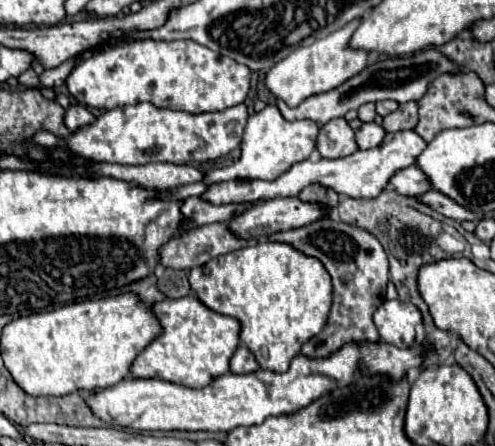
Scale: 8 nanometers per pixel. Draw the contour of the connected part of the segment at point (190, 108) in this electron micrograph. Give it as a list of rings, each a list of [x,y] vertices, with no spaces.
[[[142,40],[142,42],[132,42],[120,48],[112,48],[108,52],[100,52],[80,62],[68,74],[66,88],[78,100],[78,104],[98,108],[98,110],[114,110],[118,106],[136,106],[140,102],[152,102],[156,106],[168,106],[172,110],[198,114],[198,112],[224,110],[244,102],[250,90],[250,68],[218,52],[212,52],[210,48],[194,40],[174,40],[174,42]]]

